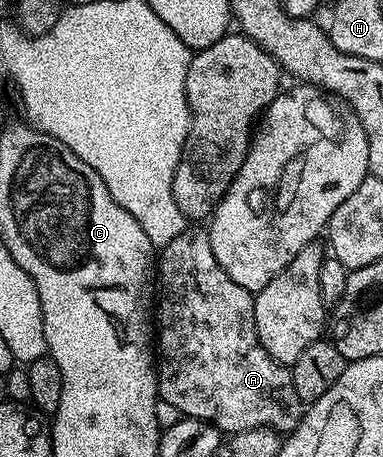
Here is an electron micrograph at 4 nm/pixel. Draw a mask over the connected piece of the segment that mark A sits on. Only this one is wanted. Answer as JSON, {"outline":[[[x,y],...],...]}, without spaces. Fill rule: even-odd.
{"outline":[[[189,224],[186,225],[183,232],[179,232],[179,236],[175,236],[175,240],[171,240],[171,244],[160,247],[159,250],[159,329],[155,334],[155,346],[159,351],[159,369],[157,372],[157,397],[162,402],[171,404],[176,408],[178,415],[184,416],[186,418],[198,418],[201,422],[210,422],[214,428],[220,430],[222,435],[232,436],[235,434],[242,434],[248,430],[258,430],[260,426],[268,426],[270,430],[276,430],[278,432],[290,432],[298,426],[303,417],[303,403],[299,400],[299,396],[295,392],[293,387],[293,371],[288,365],[276,362],[276,360],[268,354],[266,350],[261,347],[261,341],[257,335],[257,329],[255,328],[255,308],[253,307],[254,295],[247,288],[243,288],[239,284],[235,284],[235,280],[231,280],[231,276],[227,276],[227,272],[223,272],[223,268],[219,264],[219,260],[215,260],[215,252],[211,252],[211,240],[209,239],[208,229],[201,224]]]}

